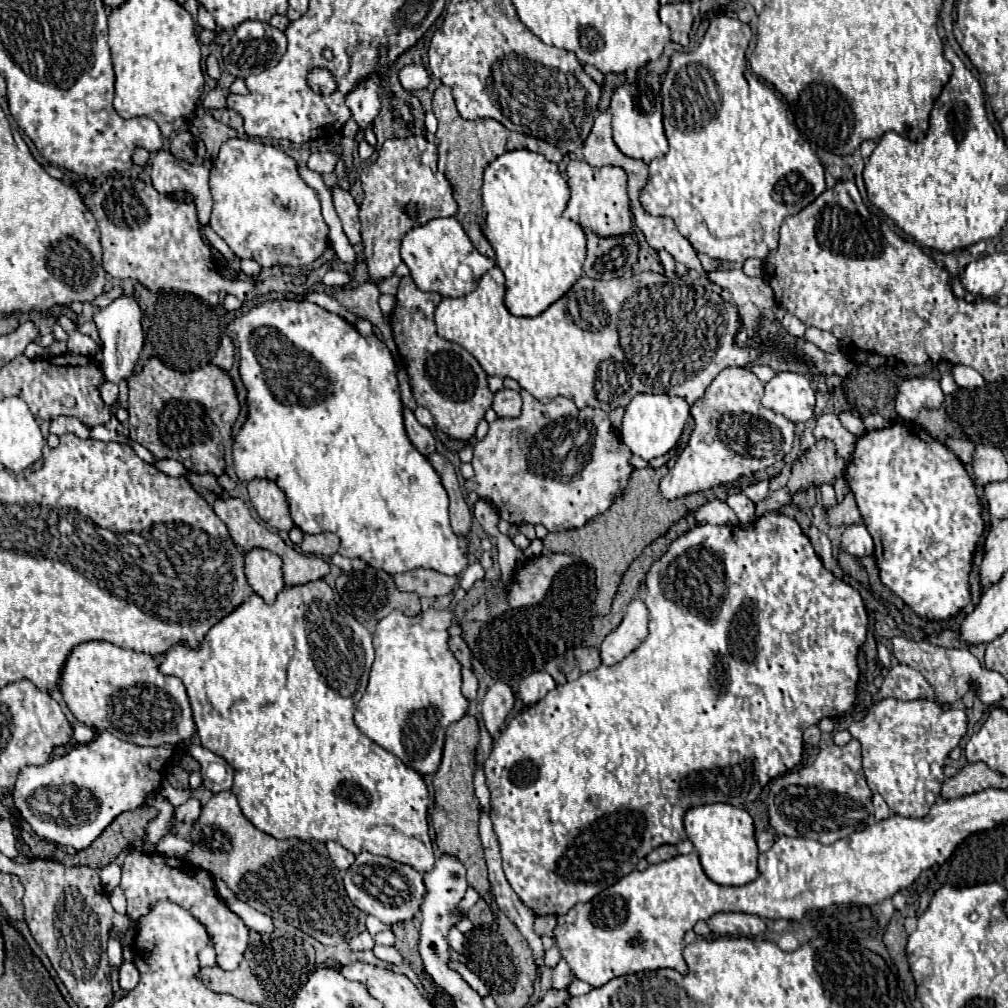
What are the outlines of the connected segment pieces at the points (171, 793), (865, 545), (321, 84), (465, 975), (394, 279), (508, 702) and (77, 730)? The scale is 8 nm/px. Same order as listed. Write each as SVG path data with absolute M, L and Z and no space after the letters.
M163 778L161 780L161 786L159 786L159 792L173 804L173 806L181 806L183 802L187 802L187 798L191 796L191 790L177 790L177 788L173 788L169 782L167 782L167 778Z
M851 524L845 528L845 532L841 536L841 548L855 558L871 556L873 554L871 534L867 532L867 528L863 524Z
M315 70L309 74L309 86L319 94L331 94L335 90L335 80L329 70Z
M451 960L451 966L455 966L455 970L459 970L459 976L461 976L461 978L463 978L479 996L487 996L487 994L489 994L485 982L483 982L479 976L475 976L465 964L461 964L459 960Z
M391 276L391 278L387 278L387 280L383 280L383 282L379 282L379 290L381 290L381 294L397 294L397 288L399 288L399 276Z
M495 682L483 700L483 722L491 736L495 736L503 726L505 718L513 708L513 692L505 682Z
M78 723L73 730L73 736L79 744L88 743L95 737L95 732L91 728L81 723Z

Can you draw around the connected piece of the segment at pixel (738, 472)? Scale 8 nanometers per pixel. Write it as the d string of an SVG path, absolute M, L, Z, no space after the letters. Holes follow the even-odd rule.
M725 368L723 372L717 374L717 378L705 390L705 396L699 398L699 402L695 402L691 406L691 416L695 418L695 428L689 438L689 444L679 454L675 466L661 480L661 492L667 500L675 500L685 494L693 494L693 492L701 492L701 490L709 490L709 488L715 488L721 484L735 482L741 476L749 476L757 470L773 466L775 462L783 460L785 454L791 452L793 438L795 438L795 424L791 420L787 420L785 416L763 408L761 396L763 396L763 382L751 370ZM729 412L733 412L733 414L747 412L747 414L767 422L769 432L753 434L757 440L755 438L751 440L751 436L749 436L743 440L743 444L729 446L727 442L723 442L719 438L719 420L723 414L729 414Z

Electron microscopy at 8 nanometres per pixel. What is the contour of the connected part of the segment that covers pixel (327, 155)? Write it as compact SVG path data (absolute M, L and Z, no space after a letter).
M313 152L307 160L307 168L315 170L315 172L333 172L337 164L337 156L333 152Z

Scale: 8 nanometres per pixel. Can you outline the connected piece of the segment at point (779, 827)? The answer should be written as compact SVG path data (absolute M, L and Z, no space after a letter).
M851 738L845 746L823 748L811 766L773 780L767 796L769 824L783 836L803 836L833 844L875 822L871 790L861 768L861 744Z

